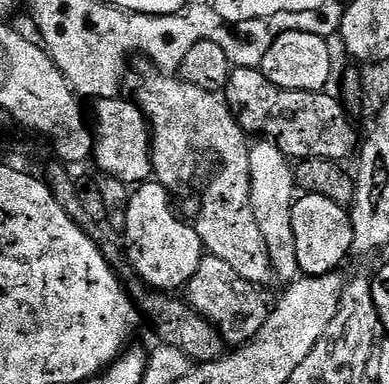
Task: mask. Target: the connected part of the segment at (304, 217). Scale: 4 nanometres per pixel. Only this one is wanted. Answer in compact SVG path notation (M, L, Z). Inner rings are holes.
M302 193L298 197L297 201L293 204L293 227L295 228L295 252L299 256L299 268L301 269L301 274L305 276L316 276L319 274L331 274L338 269L337 265L344 260L345 257L350 257L353 248L353 220L350 211L344 206L340 206L338 202L335 202L323 196L322 194L307 194Z

